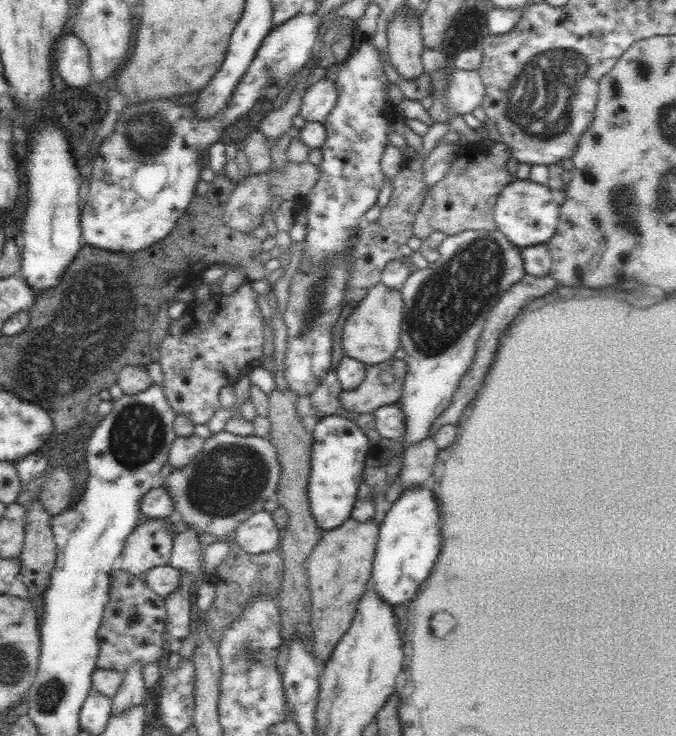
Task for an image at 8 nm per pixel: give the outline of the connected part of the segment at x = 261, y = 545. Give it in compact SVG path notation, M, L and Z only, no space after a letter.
M260 511L240 523L227 540L238 542L238 546L250 554L262 554L277 550L281 537L282 530L271 513Z

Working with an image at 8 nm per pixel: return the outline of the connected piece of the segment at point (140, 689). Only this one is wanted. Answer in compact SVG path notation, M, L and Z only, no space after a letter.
M132 661L132 665L126 669L126 675L123 676L122 684L118 687L111 704L112 714L121 714L144 702L146 687L144 687L142 668L140 661Z

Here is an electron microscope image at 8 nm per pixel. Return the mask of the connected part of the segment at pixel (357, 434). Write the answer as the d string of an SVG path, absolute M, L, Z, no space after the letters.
M336 413L324 415L316 423L313 440L308 483L309 504L314 520L325 532L338 528L351 518L359 486L365 480L366 456L373 443L356 419L350 420Z

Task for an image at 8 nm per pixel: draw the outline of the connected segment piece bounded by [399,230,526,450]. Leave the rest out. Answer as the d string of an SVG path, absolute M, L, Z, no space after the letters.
M466 230L453 236L448 235L439 250L440 259L428 264L428 268L424 270L417 269L411 272L407 282L404 282L399 291L404 300L400 344L406 351L403 361L407 368L404 388L399 400L402 404L402 412L406 416L406 433L404 433L406 439L401 443L404 450L410 444L422 442L430 433L432 422L448 408L462 375L466 375L468 367L472 367L478 337L484 329L484 323L488 320L490 311L526 274L521 248L507 240L506 236L498 230L493 232Z

